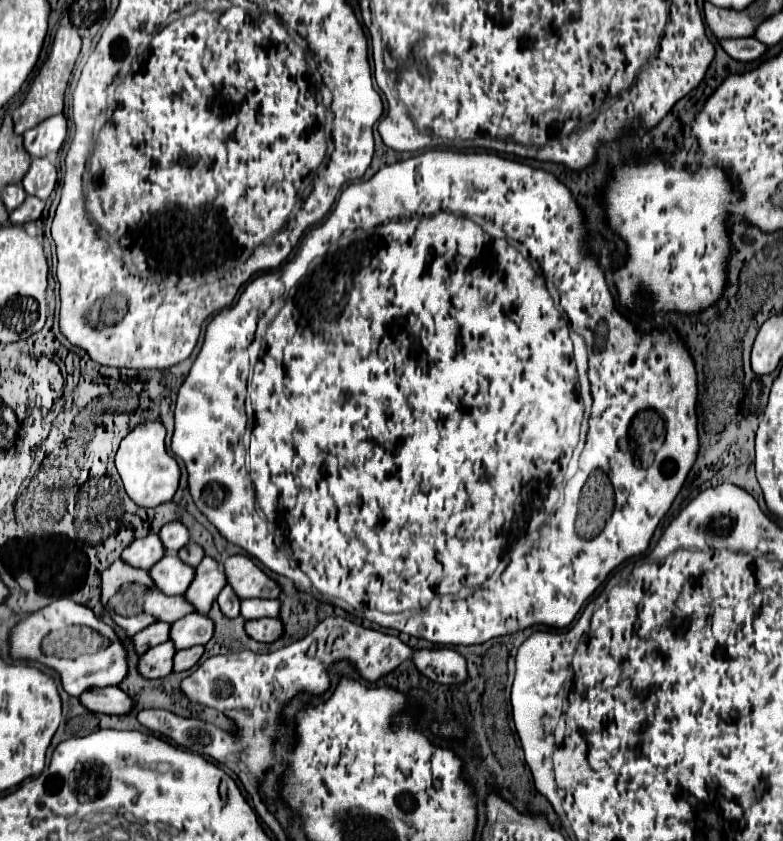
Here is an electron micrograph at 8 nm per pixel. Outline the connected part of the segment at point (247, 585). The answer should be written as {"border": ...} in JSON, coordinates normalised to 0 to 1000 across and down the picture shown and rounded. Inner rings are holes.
{"border":[[[301,659],[286,666],[289,692],[296,702],[312,711],[355,711],[358,699],[350,690],[345,690],[317,661]]]}

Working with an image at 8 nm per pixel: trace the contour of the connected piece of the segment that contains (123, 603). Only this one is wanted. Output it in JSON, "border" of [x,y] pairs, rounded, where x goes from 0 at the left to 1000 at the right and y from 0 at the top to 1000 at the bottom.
{"border":[[[148,666],[128,683],[128,718],[135,721],[146,735],[146,742],[153,744],[163,759],[184,749],[197,740],[225,740],[227,735],[243,730],[248,723],[232,709],[207,706],[192,690],[189,678],[176,678],[156,666]]]}

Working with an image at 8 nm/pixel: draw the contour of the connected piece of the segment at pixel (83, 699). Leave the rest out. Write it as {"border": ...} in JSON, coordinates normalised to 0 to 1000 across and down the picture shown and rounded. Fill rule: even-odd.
{"border":[[[151,816],[110,820],[102,828],[102,837],[128,849],[163,849],[169,844],[169,832]]]}

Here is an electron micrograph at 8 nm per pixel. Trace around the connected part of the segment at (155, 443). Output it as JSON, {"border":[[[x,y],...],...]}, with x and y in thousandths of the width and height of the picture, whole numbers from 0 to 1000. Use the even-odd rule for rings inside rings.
{"border":[[[189,502],[171,509],[156,526],[148,540],[148,556],[158,573],[161,587],[184,604],[199,604],[215,595],[220,595],[227,571],[230,571],[230,554],[227,549],[212,540],[209,530],[212,511],[204,502]]]}

